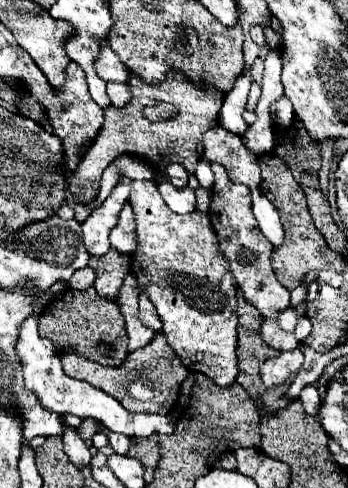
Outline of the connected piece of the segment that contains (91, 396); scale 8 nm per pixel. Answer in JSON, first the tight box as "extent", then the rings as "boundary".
{"extent":[16,316,174,436],"boundary":[[[32,316],[32,318],[24,320],[24,324],[20,328],[20,338],[18,338],[18,344],[16,344],[16,352],[22,360],[24,382],[38,396],[38,400],[44,408],[48,408],[52,412],[58,412],[58,414],[76,414],[80,418],[96,418],[108,430],[118,432],[118,434],[126,434],[126,436],[152,436],[152,434],[172,434],[174,432],[172,416],[126,412],[122,408],[122,404],[118,400],[114,400],[112,396],[108,396],[106,392],[102,392],[98,388],[92,388],[90,384],[86,384],[82,380],[74,380],[74,378],[66,376],[52,340],[42,338],[38,334],[38,318],[40,316]]]}

